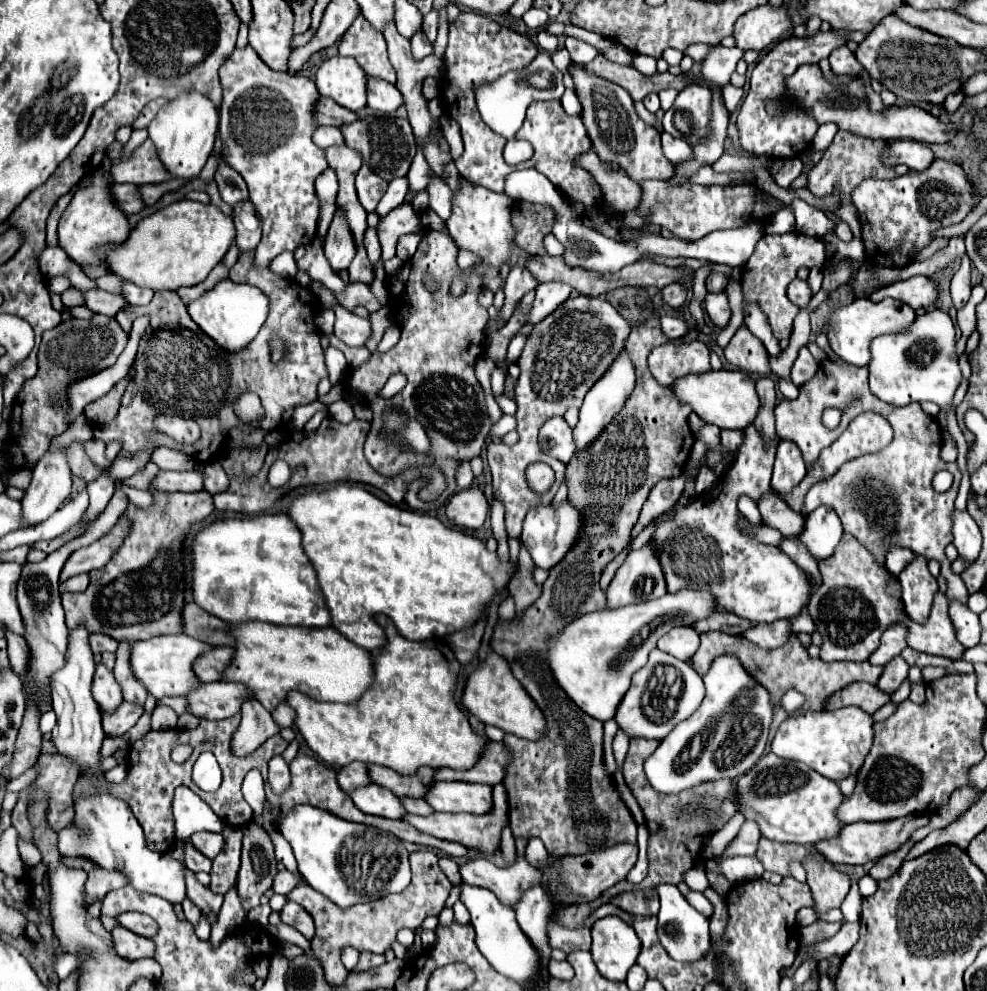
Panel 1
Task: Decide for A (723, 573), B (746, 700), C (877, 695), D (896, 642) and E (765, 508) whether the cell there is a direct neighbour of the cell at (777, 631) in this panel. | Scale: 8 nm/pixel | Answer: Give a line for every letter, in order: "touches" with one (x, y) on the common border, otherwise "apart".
A: touches (772, 621)
B: apart
C: apart
D: apart
E: apart

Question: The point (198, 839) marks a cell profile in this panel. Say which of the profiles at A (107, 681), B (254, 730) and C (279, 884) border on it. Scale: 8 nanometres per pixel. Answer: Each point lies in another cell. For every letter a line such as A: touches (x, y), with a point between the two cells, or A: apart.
A: apart
B: apart
C: apart

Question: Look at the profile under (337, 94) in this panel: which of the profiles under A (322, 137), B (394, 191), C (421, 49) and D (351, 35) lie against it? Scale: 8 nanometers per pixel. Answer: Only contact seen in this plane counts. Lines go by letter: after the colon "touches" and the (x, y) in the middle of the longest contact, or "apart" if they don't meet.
A: apart
B: apart
C: apart
D: touches (356, 62)

